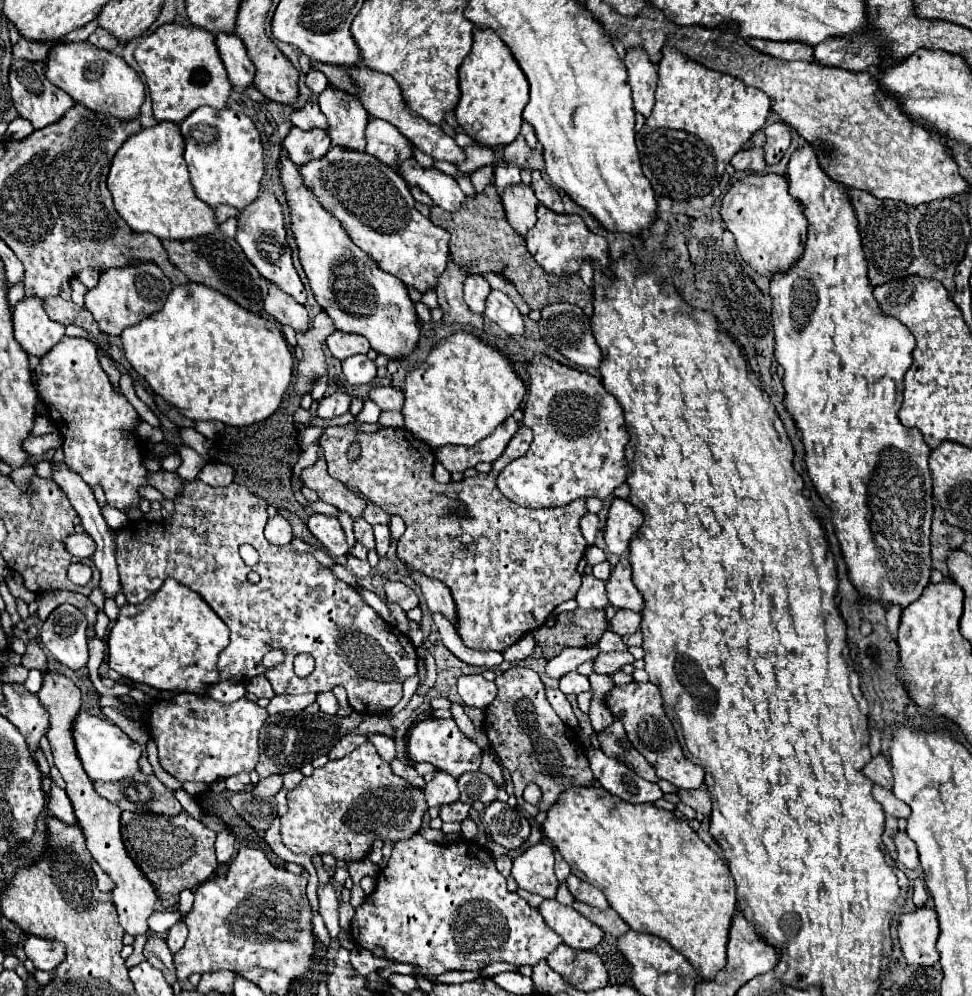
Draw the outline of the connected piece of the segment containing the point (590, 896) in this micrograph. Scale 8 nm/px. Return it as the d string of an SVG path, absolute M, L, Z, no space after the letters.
M570 875L566 883L568 883L570 893L572 893L578 901L584 901L584 903L588 903L588 905L592 905L592 907L598 907L598 909L608 909L608 907L610 907L602 891L598 891L598 889L592 887L590 883L578 879L576 875Z

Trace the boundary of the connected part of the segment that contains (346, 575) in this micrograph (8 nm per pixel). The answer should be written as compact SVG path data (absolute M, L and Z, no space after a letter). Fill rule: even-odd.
M334 565L334 567L330 567L330 571L332 571L338 579L342 579L342 581L346 581L346 583L350 583L350 585L360 585L360 581L358 581L346 567L342 567L342 565Z

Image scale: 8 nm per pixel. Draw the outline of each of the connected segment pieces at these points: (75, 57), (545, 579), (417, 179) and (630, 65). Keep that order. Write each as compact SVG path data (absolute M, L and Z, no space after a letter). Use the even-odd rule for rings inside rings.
M56 43L46 59L46 77L56 87L64 89L76 103L120 121L132 121L140 117L140 109L146 97L146 89L138 73L124 63L122 57L98 49L90 43Z
M344 425L328 427L320 439L328 473L334 479L342 481L352 491L358 491L388 515L400 513L406 523L406 533L398 539L398 559L412 571L442 581L452 591L458 609L458 633L470 649L504 651L524 633L540 627L560 603L574 599L576 589L580 587L580 575L576 569L586 551L586 539L580 533L586 499L576 499L566 507L526 509L508 501L496 487L498 473L520 453L526 453L530 443L532 431L520 425L506 451L492 463L490 473L478 473L476 477L444 485L432 477L432 449L424 441L412 437L408 429L380 427L374 433L354 433ZM352 443L360 445L360 455L356 459L348 455Z
M414 159L402 163L400 175L408 181L408 185L418 185L422 191L426 191L432 197L434 205L442 207L448 213L456 213L456 209L460 209L460 205L466 199L456 179L434 167L424 169Z
M630 47L624 57L624 65L628 69L628 83L632 87L634 109L648 117L654 107L654 91L656 91L656 67L650 63L648 55L642 47Z

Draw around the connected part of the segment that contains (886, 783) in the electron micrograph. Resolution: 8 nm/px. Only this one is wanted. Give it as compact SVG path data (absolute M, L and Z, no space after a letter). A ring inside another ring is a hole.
M884 755L874 757L862 771L864 771L864 773L868 775L868 779L872 779L876 785L882 785L882 787L886 787L886 789L892 789L892 785L894 785L894 781L892 781L892 771L890 771L890 765L888 765L888 761L886 761Z

